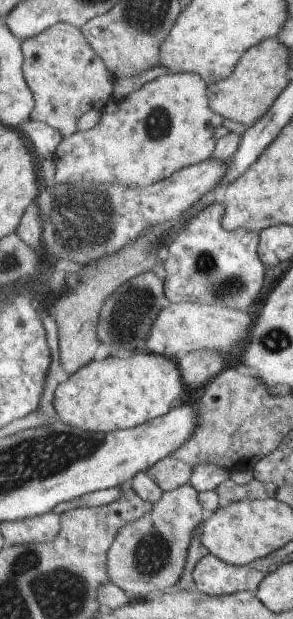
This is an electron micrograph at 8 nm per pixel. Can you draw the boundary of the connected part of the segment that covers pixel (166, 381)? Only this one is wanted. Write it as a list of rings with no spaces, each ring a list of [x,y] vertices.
[[[148,351],[132,357],[108,357],[104,361],[92,361],[56,389],[54,407],[64,423],[84,431],[116,433],[138,429],[150,419],[168,415],[176,401],[186,401],[188,387],[180,371],[182,369],[178,369],[172,359],[152,355]]]

